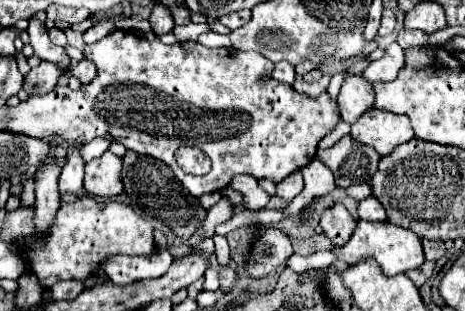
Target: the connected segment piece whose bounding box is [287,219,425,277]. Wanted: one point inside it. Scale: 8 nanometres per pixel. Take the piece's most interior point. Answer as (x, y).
(397, 250)

